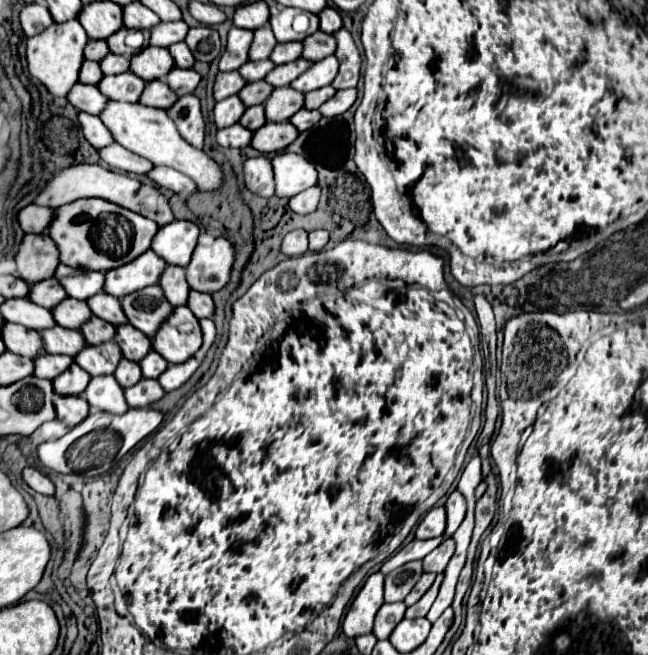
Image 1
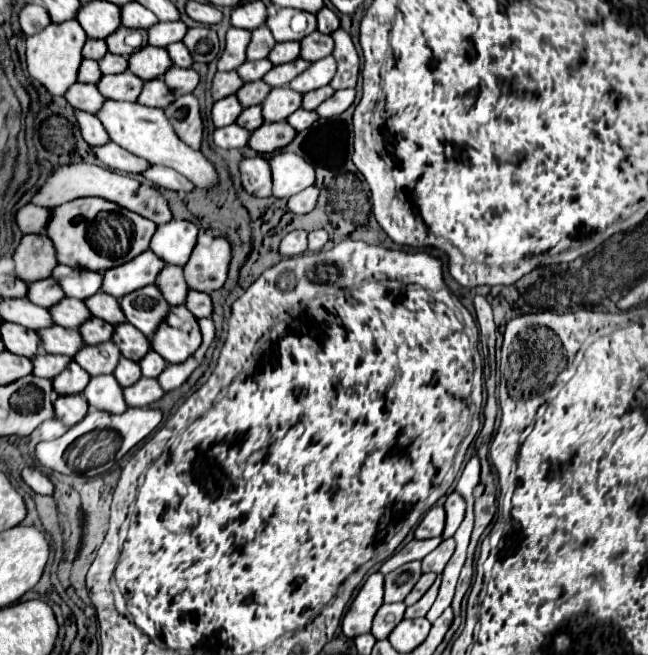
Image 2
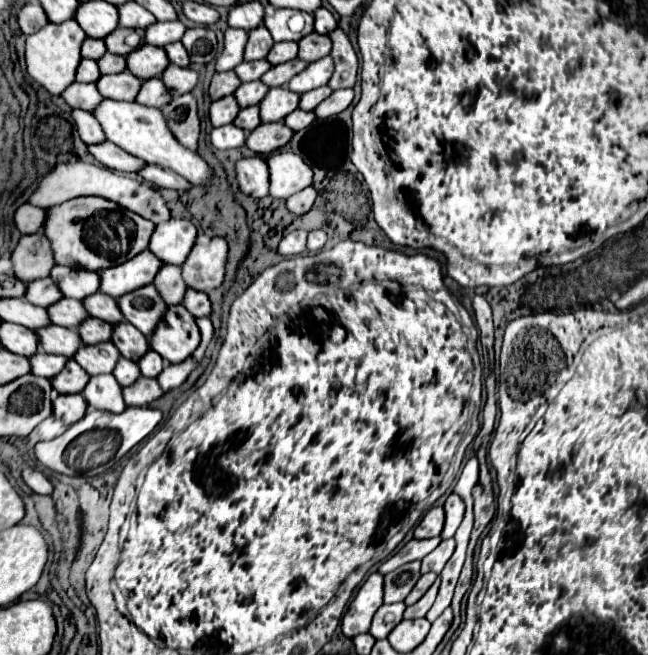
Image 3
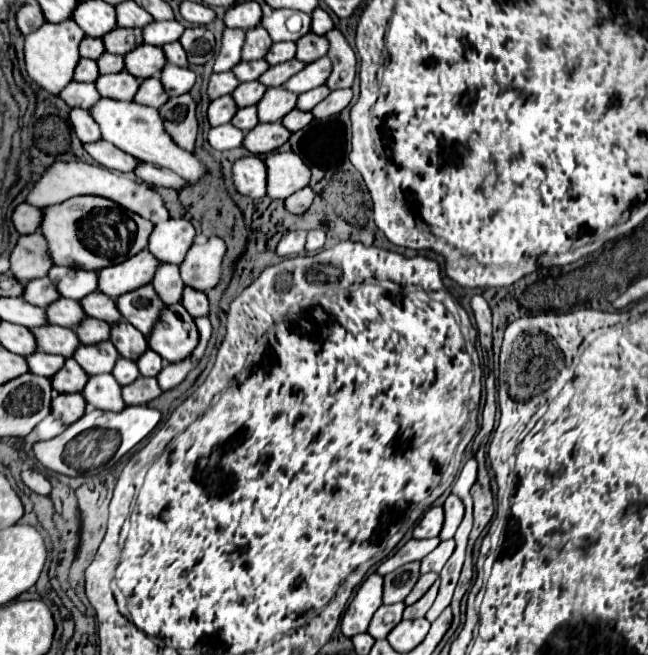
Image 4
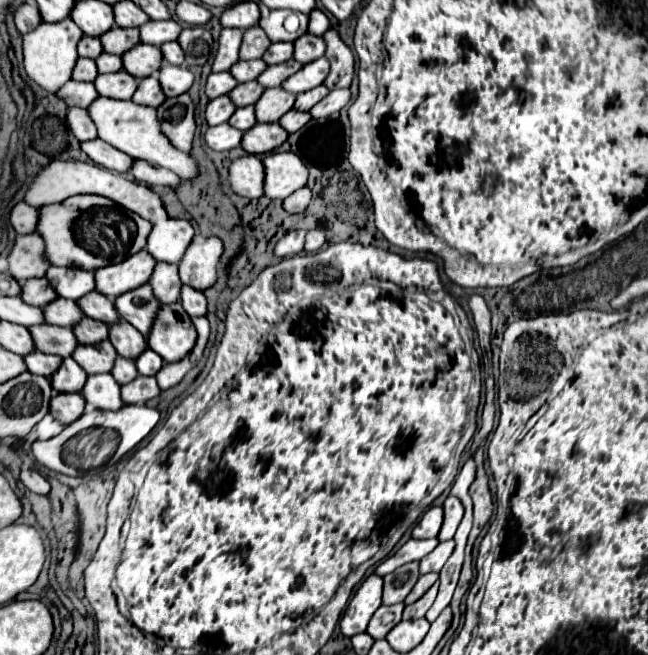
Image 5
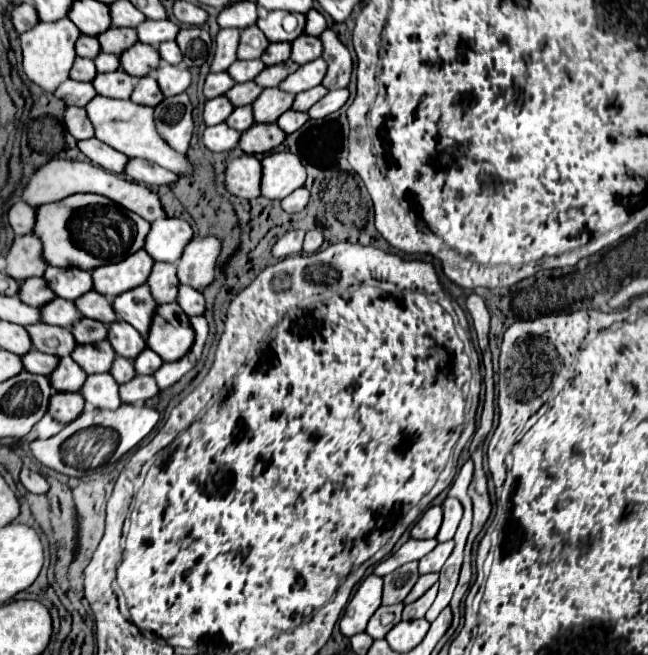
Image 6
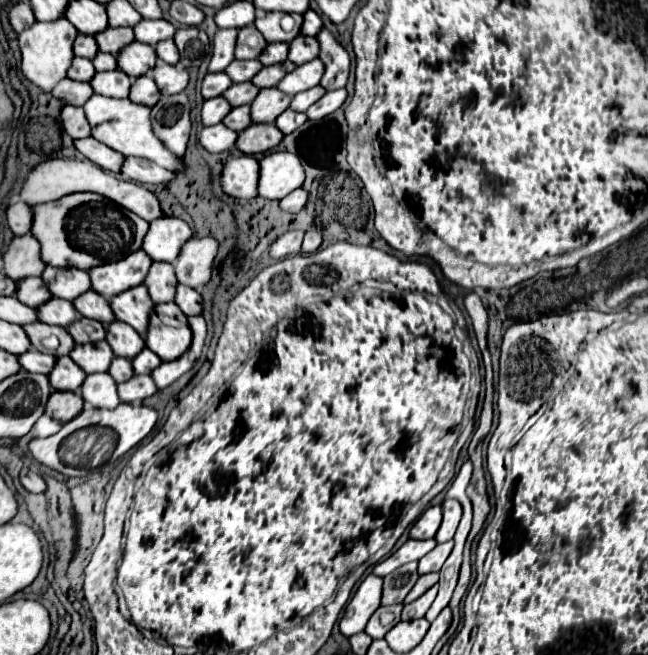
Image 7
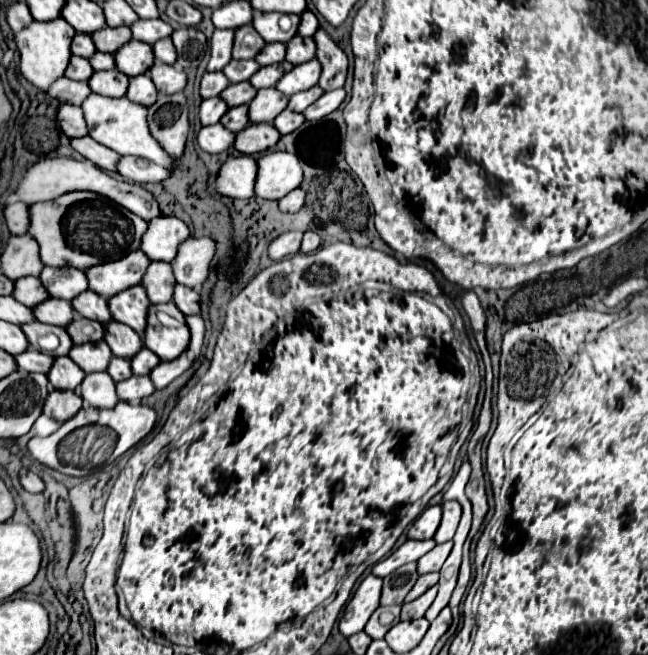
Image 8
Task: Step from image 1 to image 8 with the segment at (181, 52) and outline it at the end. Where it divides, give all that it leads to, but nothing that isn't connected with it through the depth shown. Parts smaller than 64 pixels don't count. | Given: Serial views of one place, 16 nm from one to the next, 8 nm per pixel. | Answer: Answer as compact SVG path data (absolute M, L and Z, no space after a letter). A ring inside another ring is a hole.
M168 38L154 42L152 44L152 54L154 54L156 60L166 62L166 64L174 64L174 60L176 60L176 50L172 48L172 42Z

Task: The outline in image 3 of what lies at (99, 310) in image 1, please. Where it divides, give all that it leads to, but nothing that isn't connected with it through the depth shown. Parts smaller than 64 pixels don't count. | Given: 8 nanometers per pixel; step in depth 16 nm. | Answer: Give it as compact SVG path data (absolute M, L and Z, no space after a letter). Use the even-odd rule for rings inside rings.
M94 292L92 296L86 296L82 300L86 312L92 316L92 318L98 318L98 320L104 320L108 324L118 324L124 320L122 312L118 310L116 306L116 300L112 296L106 296L102 292Z

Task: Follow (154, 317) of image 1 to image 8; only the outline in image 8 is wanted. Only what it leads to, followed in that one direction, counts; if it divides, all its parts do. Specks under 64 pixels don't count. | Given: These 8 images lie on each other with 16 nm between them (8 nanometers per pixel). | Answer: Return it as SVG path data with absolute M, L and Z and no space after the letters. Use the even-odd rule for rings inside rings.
M132 286L124 292L114 294L112 298L108 298L108 308L116 322L128 324L136 334L142 336L146 312L150 308L150 300L142 286Z

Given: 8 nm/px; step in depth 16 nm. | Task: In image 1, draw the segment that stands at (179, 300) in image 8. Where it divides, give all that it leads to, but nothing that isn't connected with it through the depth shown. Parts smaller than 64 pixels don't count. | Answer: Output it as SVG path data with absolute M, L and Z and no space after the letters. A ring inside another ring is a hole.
M190 290L186 306L192 310L192 314L194 314L196 318L212 318L212 314L214 314L212 296L210 296L210 294L204 294L204 292Z

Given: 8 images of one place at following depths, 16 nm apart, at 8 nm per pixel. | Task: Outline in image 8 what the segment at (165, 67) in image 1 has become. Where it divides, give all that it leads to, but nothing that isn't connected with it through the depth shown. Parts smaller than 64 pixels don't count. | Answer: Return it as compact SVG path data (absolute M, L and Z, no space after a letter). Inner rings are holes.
M128 40L114 52L114 64L116 68L126 76L138 76L148 70L148 64L152 64L152 50L150 44Z

